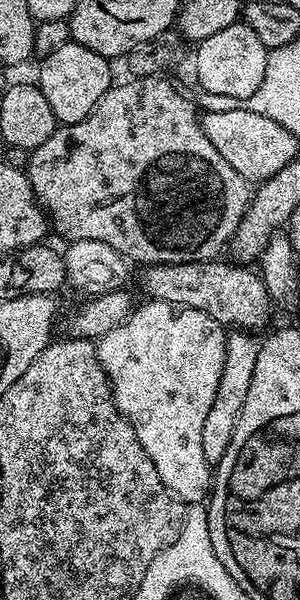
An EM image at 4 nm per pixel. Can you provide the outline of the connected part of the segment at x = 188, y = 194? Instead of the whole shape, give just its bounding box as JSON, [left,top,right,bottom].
[26,76,250,266]

